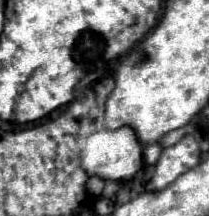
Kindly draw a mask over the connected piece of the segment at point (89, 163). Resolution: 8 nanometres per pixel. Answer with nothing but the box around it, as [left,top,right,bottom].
[82,126,144,180]

